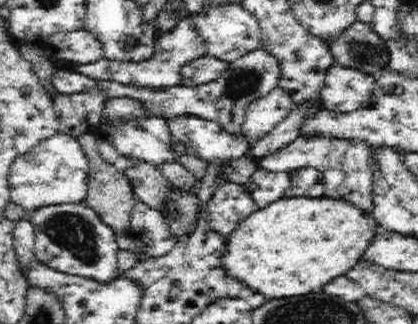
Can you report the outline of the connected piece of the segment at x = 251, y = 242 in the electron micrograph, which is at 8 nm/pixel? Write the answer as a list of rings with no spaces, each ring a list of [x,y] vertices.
[[[280,199],[262,211],[251,213],[248,219],[237,224],[233,233],[225,237],[220,265],[232,281],[252,289],[264,299],[282,299],[306,295],[314,287],[324,287],[338,275],[346,275],[358,263],[368,241],[373,239],[378,225],[372,218],[356,211],[350,203],[336,203],[334,199]]]

